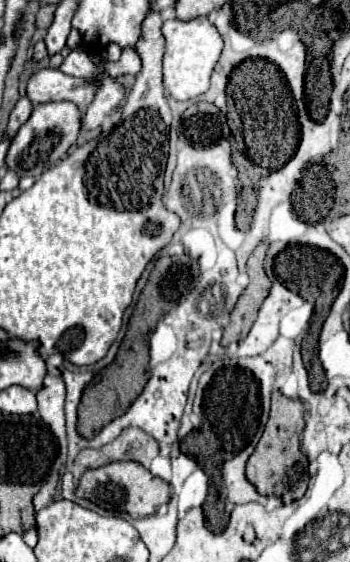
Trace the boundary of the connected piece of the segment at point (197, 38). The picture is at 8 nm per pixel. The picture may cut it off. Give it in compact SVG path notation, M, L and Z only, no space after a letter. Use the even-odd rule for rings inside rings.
M205 16L193 20L171 18L163 22L161 34L165 38L165 54L163 54L163 86L175 100L191 100L207 92L209 78L215 62L219 60L223 40L213 24Z

